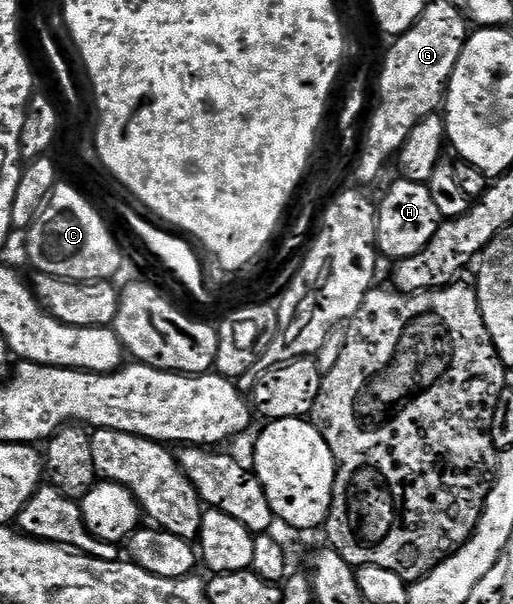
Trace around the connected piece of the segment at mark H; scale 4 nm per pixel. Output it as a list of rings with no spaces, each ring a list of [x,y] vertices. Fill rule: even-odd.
[[[396,179],[396,182],[385,191],[384,198],[379,198],[378,201],[376,211],[377,250],[379,250],[383,256],[385,253],[386,256],[392,257],[391,260],[393,262],[406,259],[410,255],[418,255],[418,251],[422,251],[422,247],[426,247],[426,243],[430,243],[430,239],[434,239],[434,231],[438,231],[441,220],[442,218],[438,211],[438,206],[434,204],[434,199],[430,196],[427,185]]]

